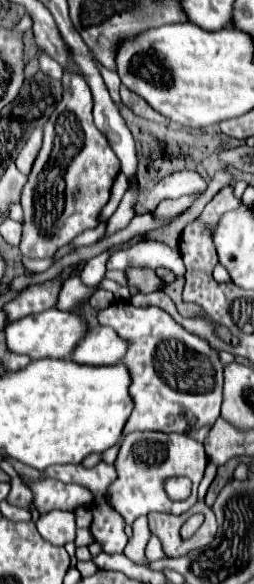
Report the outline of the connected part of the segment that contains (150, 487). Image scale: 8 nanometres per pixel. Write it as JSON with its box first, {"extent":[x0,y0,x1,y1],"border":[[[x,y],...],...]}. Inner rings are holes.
{"extent":[108,431,208,525],"border":[[[134,431],[124,437],[120,453],[116,459],[118,479],[108,489],[110,505],[124,517],[130,525],[138,515],[148,515],[150,511],[164,511],[180,515],[196,503],[196,489],[202,481],[208,457],[202,443],[194,441],[182,433],[162,433],[162,431]],[[168,477],[188,477],[192,481],[192,495],[184,501],[172,501],[164,491],[164,481]]]}

